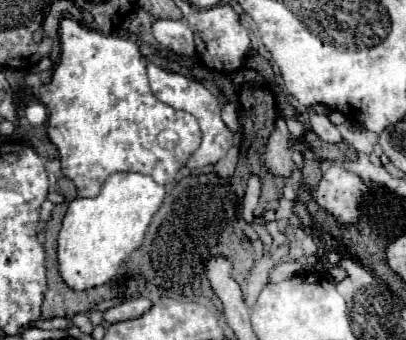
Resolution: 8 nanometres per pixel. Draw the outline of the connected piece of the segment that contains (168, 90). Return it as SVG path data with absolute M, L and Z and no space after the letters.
M148 64L148 78L150 78L150 88L154 92L154 96L166 104L170 104L172 108L178 108L178 110L186 110L190 112L198 122L200 122L200 128L202 128L202 144L200 148L188 158L186 162L186 168L202 168L202 166L208 166L208 164L216 164L220 158L226 156L226 152L232 148L232 132L226 128L226 124L222 122L220 118L220 104L216 100L216 96L206 90L198 80L192 80L192 78L186 78L182 74L174 74L174 72L166 72L162 70L160 66L156 64Z

